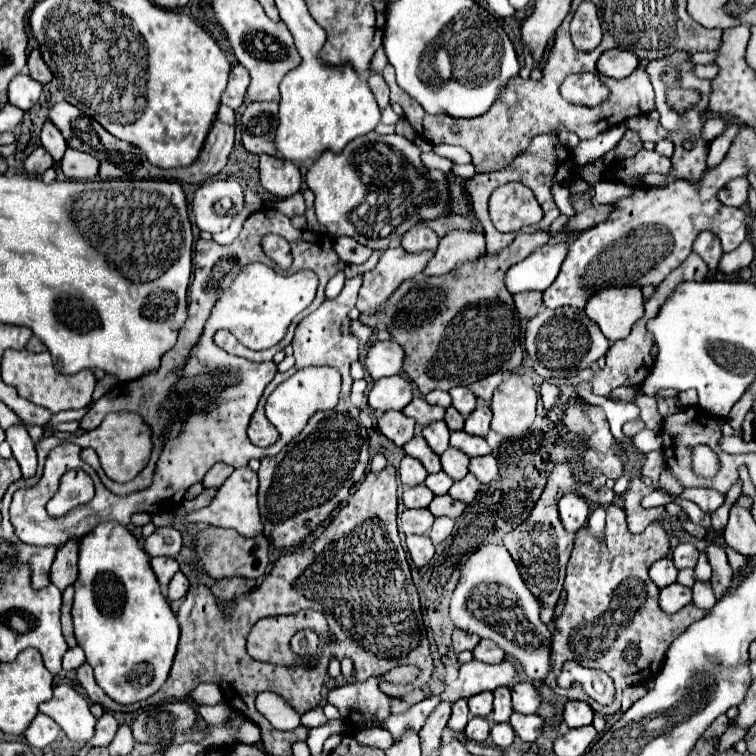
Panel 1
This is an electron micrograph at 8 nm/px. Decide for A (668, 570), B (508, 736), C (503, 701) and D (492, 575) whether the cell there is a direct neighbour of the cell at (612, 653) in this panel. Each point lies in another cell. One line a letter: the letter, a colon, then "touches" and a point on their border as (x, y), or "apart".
A: touches (650, 568)
B: apart
C: apart
D: touches (549, 655)

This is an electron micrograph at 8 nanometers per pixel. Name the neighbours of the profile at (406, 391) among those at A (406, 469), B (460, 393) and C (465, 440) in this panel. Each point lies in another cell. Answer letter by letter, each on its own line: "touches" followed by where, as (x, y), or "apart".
A: apart
B: apart
C: apart

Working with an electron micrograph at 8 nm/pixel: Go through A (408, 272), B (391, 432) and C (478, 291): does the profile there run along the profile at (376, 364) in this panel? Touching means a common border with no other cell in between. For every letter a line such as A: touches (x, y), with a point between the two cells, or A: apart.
A: apart
B: apart
C: touches (402, 349)

